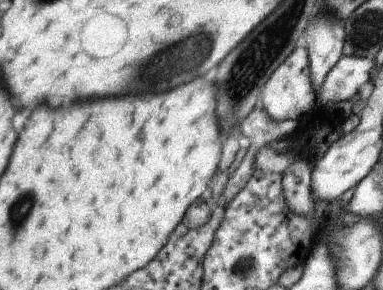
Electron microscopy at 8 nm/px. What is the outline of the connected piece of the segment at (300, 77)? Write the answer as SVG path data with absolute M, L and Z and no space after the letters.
M298 46L288 59L276 69L261 93L261 105L273 119L304 119L316 105L317 97L310 78L308 55L304 46Z

